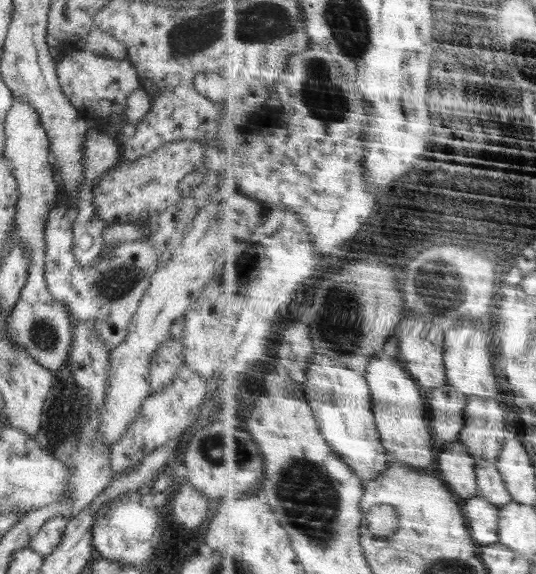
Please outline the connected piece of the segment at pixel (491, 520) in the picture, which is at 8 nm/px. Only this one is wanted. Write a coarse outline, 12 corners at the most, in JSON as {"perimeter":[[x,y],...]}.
{"perimeter":[[482,496],[466,502],[478,542],[501,540],[501,507]]}

